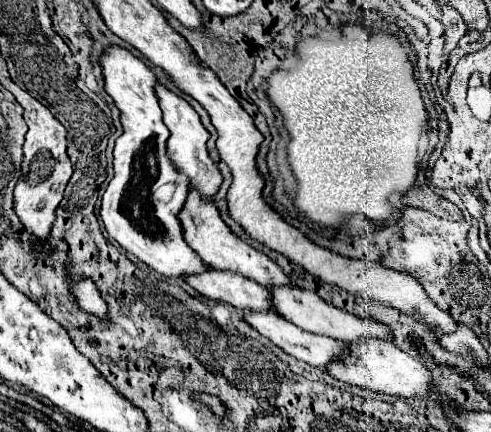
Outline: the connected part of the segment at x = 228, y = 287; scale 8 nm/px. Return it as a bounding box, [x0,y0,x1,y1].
[187,270,273,310]

